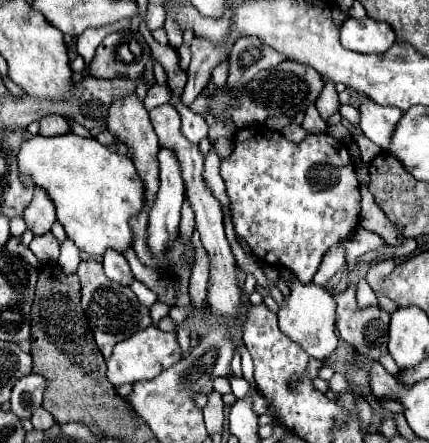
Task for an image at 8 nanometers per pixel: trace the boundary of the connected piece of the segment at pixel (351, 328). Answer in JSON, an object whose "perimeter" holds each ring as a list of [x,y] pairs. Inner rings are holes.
{"perimeter":[[[353,287],[333,297],[337,303],[337,329],[341,339],[371,359],[379,359],[387,353],[389,323],[383,323],[385,317],[381,307],[373,305],[361,309],[355,301]]]}

